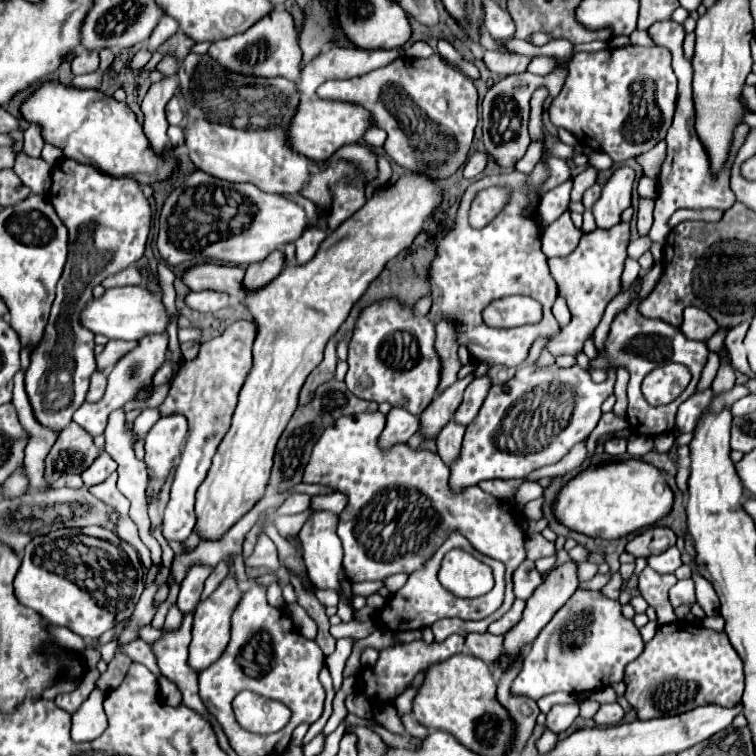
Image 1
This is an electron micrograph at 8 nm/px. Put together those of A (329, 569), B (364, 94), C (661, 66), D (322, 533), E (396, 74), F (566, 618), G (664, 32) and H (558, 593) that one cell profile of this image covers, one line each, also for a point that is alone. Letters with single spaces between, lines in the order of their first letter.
A D
B E
C
F
G
H

